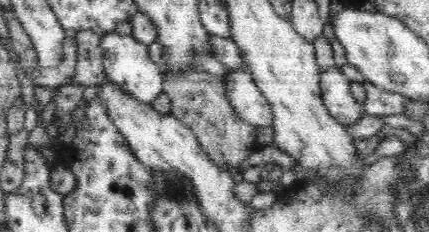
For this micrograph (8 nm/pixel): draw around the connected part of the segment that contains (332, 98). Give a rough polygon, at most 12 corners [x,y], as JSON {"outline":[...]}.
{"outline":[[338,69],[320,75],[323,104],[344,126],[366,114]]}

